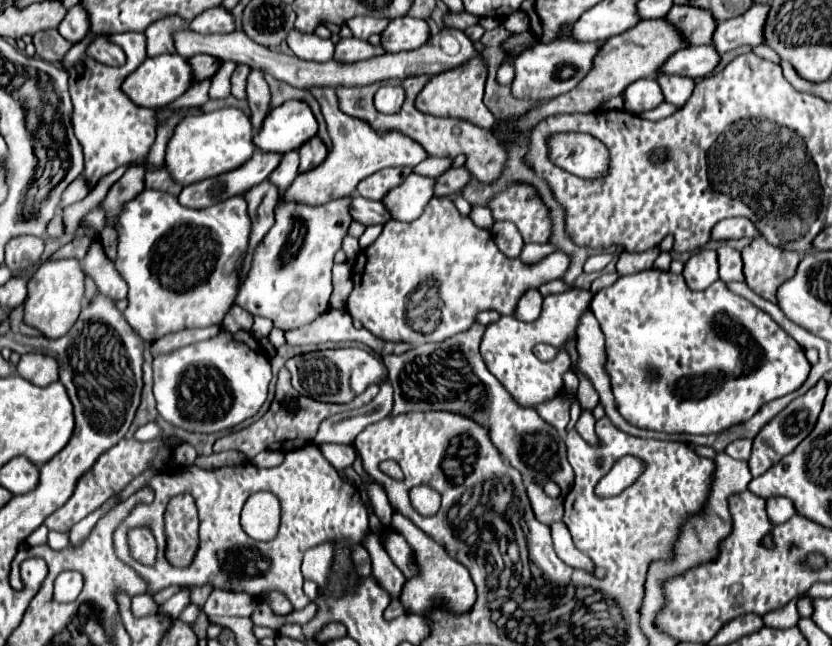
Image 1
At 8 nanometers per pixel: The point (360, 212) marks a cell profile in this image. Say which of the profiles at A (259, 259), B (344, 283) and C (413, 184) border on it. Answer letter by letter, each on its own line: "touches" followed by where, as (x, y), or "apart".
A: touches (349, 209)
B: apart
C: touches (387, 209)

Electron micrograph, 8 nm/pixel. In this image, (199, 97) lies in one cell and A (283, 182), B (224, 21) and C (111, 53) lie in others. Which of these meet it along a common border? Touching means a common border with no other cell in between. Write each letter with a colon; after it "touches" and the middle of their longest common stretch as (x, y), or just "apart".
A: apart
B: apart
C: apart

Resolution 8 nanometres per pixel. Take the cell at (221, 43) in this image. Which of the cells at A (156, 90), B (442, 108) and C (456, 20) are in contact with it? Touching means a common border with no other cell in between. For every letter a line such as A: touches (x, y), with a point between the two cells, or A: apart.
A: touches (181, 55)
B: touches (456, 67)
C: touches (456, 28)

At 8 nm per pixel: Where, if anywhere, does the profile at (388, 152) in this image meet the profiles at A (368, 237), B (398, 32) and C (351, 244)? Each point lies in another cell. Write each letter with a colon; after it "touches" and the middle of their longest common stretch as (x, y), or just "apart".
A: apart
B: apart
C: apart

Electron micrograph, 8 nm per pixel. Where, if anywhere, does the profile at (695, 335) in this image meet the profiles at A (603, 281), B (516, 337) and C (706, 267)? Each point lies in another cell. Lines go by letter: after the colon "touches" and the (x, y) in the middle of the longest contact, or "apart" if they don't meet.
A: touches (607, 286)
B: touches (590, 303)
C: touches (694, 289)

